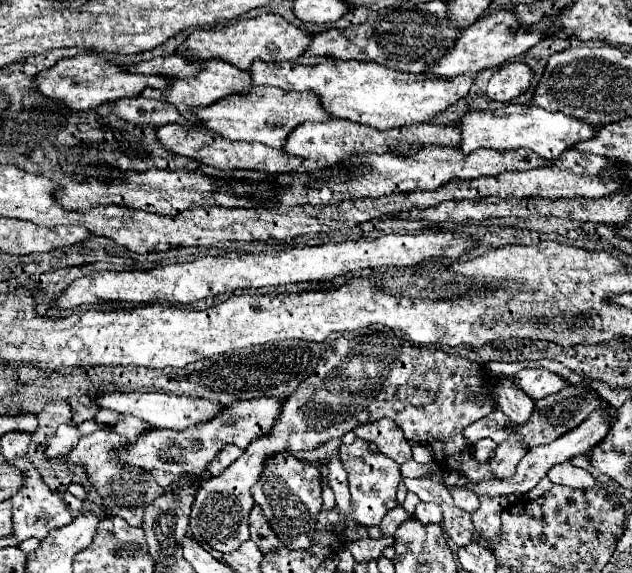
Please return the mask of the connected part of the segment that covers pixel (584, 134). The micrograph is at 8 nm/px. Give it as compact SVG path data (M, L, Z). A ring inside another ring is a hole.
M507 104L507 106L495 108L495 110L467 110L455 122L455 126L461 132L459 150L463 154L471 154L477 148L491 148L491 150L499 150L499 152L529 148L537 156L541 156L549 162L559 158L559 154L563 150L571 148L573 144L595 136L595 128L585 122L567 118L565 114L559 114L559 112L547 112L543 108L521 106L521 104Z

